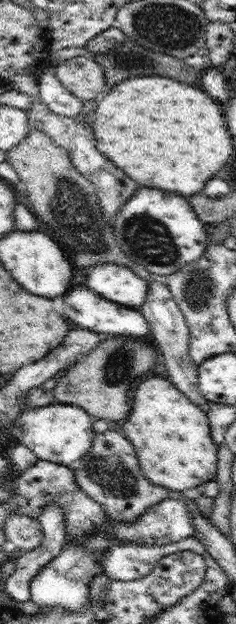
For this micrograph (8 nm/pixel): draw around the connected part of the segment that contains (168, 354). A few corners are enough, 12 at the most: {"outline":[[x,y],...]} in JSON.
{"outline":[[158,277],[138,312],[150,326],[168,379],[196,406],[199,366],[183,312]]}

